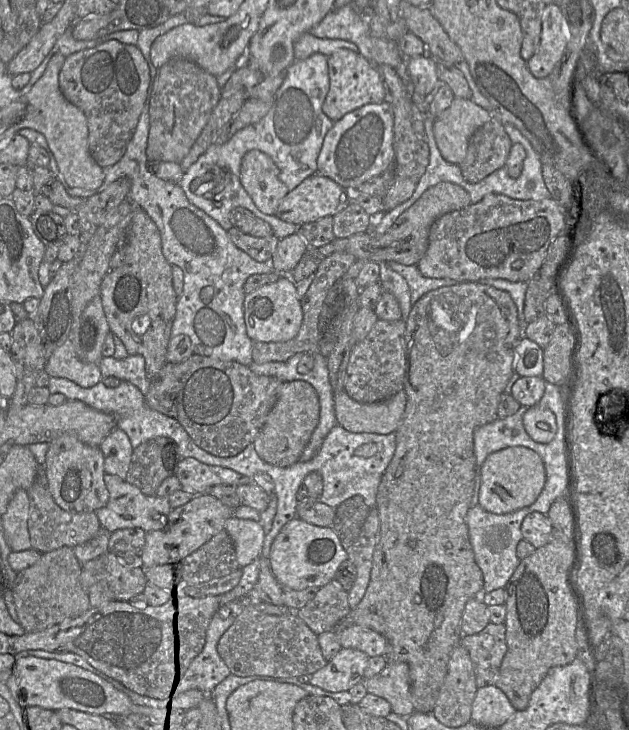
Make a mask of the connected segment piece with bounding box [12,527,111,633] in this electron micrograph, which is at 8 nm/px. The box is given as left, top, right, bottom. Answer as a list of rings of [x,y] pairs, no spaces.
[[[101,527],[90,541],[74,548],[63,546],[42,553],[40,559],[15,575],[12,587],[18,623],[24,632],[38,632],[66,619],[84,614],[90,606],[88,592],[80,583],[81,565],[108,552],[110,532]]]

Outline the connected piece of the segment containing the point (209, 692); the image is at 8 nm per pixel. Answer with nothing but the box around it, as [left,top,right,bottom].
[34,613,236,710]

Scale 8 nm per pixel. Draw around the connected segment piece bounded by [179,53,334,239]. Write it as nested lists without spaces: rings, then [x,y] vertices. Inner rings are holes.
[[[315,53],[304,60],[294,61],[284,72],[284,80],[277,90],[272,106],[268,113],[258,122],[251,124],[236,132],[223,144],[212,144],[185,172],[179,185],[185,192],[190,203],[204,211],[217,221],[226,231],[234,227],[230,220],[230,212],[236,207],[244,207],[254,215],[266,221],[272,228],[273,235],[283,239],[297,234],[298,226],[285,222],[275,215],[261,212],[254,204],[252,198],[244,189],[240,181],[241,162],[244,155],[250,150],[259,150],[269,155],[279,169],[279,179],[287,186],[289,191],[296,188],[306,178],[317,173],[317,158],[323,140],[334,122],[322,110],[323,103],[329,91],[328,57],[322,53]]]

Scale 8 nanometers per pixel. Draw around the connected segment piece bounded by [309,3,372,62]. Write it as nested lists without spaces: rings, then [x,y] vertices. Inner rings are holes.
[[[352,3],[333,9],[309,33],[318,38],[350,41],[358,46],[364,58],[372,62],[372,36],[368,20],[354,10]]]

